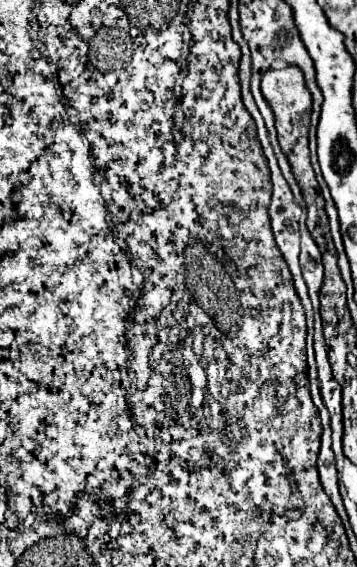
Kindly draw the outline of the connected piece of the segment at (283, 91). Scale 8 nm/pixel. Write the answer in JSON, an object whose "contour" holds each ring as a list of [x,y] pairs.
{"contour":[[[288,65],[284,69],[268,69],[262,77],[262,93],[276,115],[278,141],[288,161],[310,163],[308,127],[310,127],[310,113],[312,113],[312,93],[308,91],[308,87],[304,87],[304,73],[300,71],[300,67]]]}

